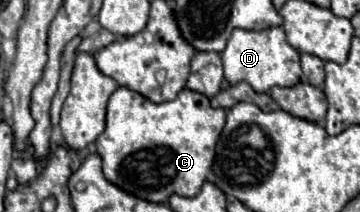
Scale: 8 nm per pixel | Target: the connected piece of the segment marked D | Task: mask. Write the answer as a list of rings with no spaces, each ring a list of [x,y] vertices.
[[[270,27],[264,31],[234,29],[226,49],[220,53],[224,63],[224,77],[230,85],[246,81],[256,93],[268,93],[272,87],[294,87],[300,83],[300,53],[288,45],[282,27]]]

